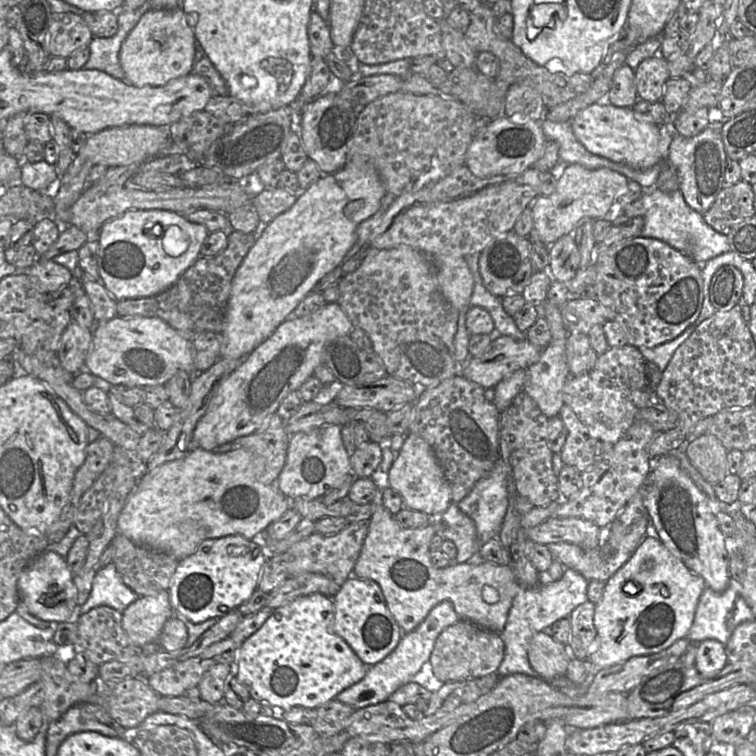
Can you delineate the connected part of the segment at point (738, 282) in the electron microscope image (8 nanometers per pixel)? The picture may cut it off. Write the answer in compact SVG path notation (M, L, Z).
M723 266L715 272L709 287L712 305L719 311L727 311L742 303L744 280L734 266Z

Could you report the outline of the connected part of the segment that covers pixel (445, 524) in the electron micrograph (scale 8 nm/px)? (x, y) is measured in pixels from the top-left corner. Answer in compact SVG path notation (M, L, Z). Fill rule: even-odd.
M451 503L442 513L440 523L442 539L448 539L456 546L456 563L466 562L475 553L479 553L474 522L460 511L457 503Z

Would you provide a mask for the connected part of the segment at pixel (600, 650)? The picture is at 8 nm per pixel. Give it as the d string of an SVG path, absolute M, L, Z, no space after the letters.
M648 526L647 536L641 541L630 559L620 567L605 583L600 601L596 604L594 626L597 639L585 661L588 675L580 685L578 696L586 694L595 675L602 669L611 667L631 657L660 652L675 641L686 638L696 613L699 598L707 587L702 576L690 570L654 535L653 526Z

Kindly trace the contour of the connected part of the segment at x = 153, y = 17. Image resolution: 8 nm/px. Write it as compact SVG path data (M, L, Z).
M181 7L149 9L123 41L119 62L125 81L136 87L163 86L169 81L191 73L195 58L193 22Z

